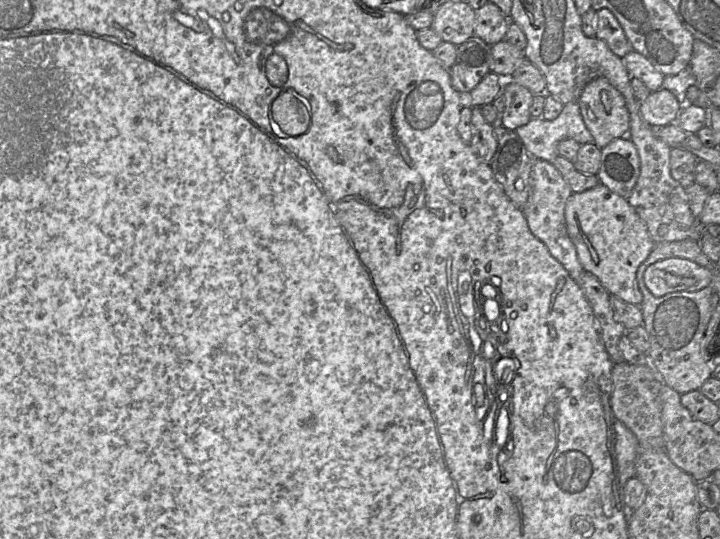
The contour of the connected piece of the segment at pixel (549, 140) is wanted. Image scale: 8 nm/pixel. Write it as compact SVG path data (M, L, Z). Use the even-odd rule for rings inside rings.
M578 102L565 104L560 115L553 120L531 118L526 125L518 127L515 133L533 158L550 163L558 156L557 146L562 140L573 139L581 145L594 142Z

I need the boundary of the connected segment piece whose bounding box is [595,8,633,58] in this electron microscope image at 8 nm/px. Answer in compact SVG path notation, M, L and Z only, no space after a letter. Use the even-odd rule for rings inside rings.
M606 8L597 11L597 31L595 37L603 40L611 51L620 58L623 58L633 50L618 20Z

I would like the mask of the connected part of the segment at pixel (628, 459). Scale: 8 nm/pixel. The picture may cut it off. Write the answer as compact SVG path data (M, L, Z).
M615 420L614 451L619 474L620 488L635 476L636 461L639 452L639 443L633 432L622 422Z

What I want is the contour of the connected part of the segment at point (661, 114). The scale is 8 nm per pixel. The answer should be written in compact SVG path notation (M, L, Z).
M664 88L651 92L639 103L639 113L651 127L664 127L674 123L681 109L677 98Z

